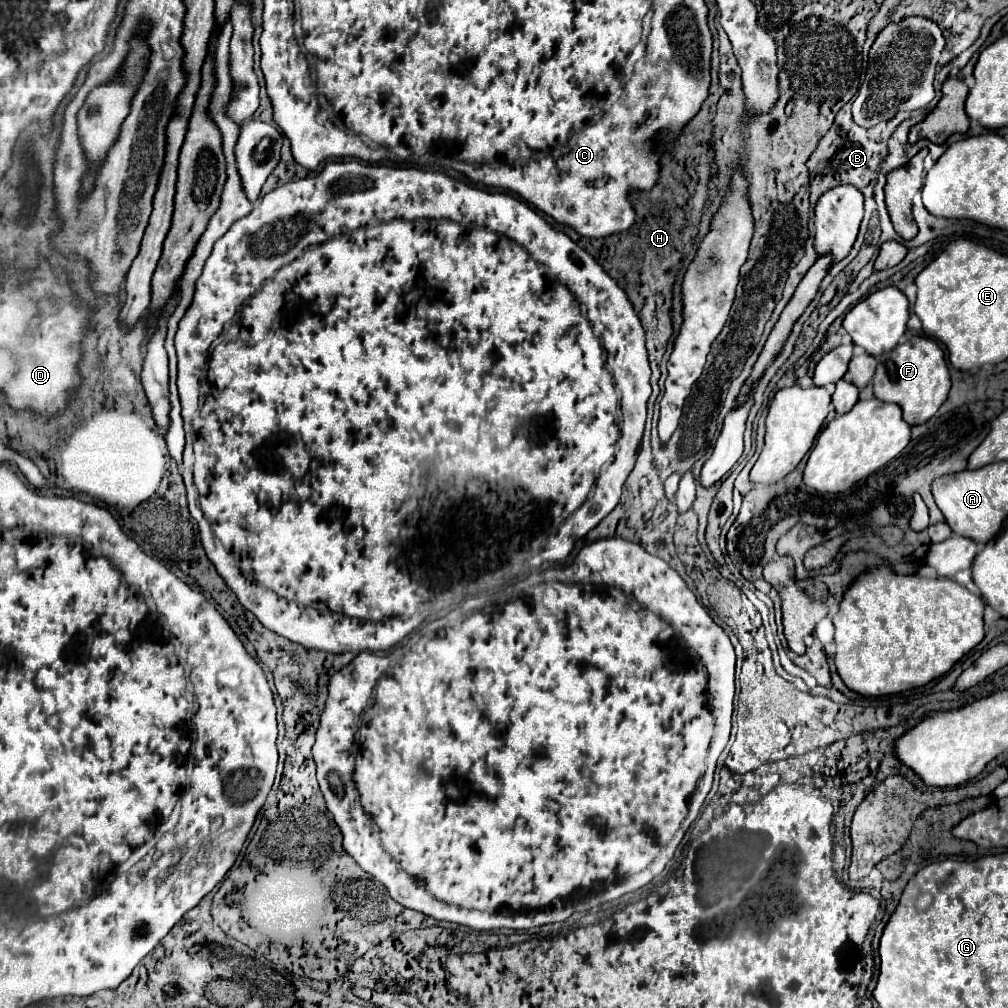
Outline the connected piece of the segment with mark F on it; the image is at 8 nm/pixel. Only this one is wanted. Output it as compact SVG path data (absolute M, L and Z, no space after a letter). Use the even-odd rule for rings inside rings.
M913 336L907 342L901 342L895 350L877 358L875 372L875 398L883 402L895 402L903 408L903 418L915 426L927 422L939 406L947 400L951 378L945 362L945 352L935 338Z

